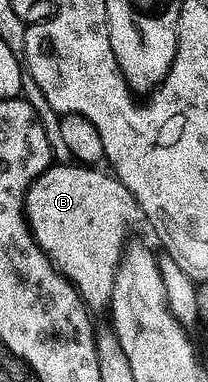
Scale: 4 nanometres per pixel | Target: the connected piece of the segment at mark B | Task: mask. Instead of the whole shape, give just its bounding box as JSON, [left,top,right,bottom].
[26,164,144,284]

